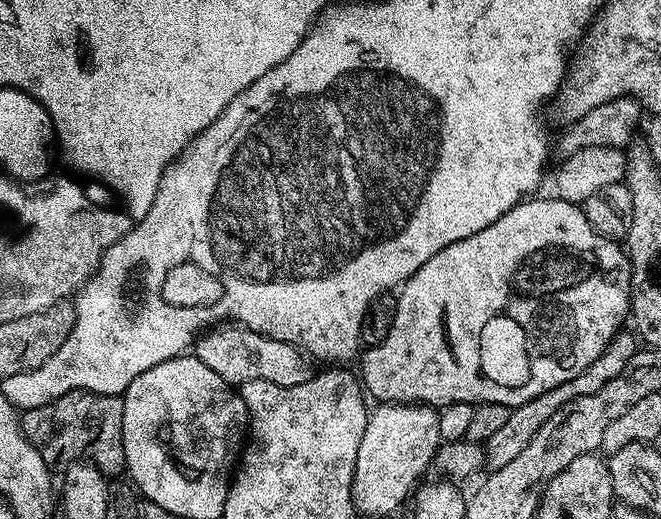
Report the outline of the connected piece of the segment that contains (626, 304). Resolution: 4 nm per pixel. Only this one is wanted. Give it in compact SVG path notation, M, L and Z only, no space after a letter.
M525 198L519 204L498 218L486 230L478 230L478 234L470 234L470 238L462 238L434 254L430 262L426 262L417 272L404 281L396 296L396 313L390 326L390 334L382 343L369 347L368 356L361 355L358 376L362 387L369 397L376 402L393 404L505 404L515 408L517 404L530 402L530 398L538 398L538 394L546 394L546 390L554 390L554 386L562 386L562 382L570 382L570 378L578 378L586 366L590 366L606 350L608 343L616 333L625 327L632 306L632 263L628 253L620 248L615 239L603 236L586 218L583 207L571 204L559 198L552 200L536 200Z

